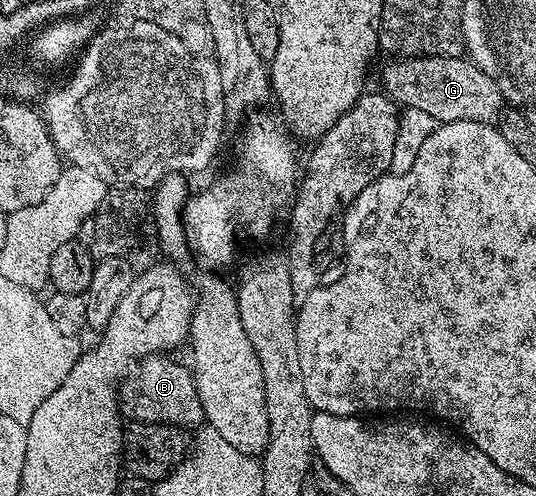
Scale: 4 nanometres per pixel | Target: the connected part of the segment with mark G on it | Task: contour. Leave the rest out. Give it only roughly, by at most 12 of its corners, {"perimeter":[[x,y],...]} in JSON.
{"perimeter":[[388,59],[383,92],[437,123],[489,123],[506,108],[470,59]]}

